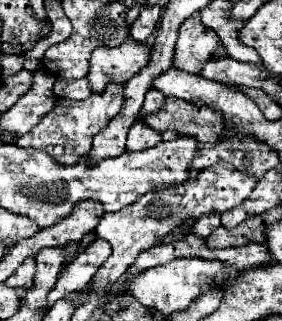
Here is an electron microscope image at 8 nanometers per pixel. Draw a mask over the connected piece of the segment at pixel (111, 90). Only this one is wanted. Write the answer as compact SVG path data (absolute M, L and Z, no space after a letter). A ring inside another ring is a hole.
M107 85L103 93L93 93L83 101L59 99L55 109L45 115L29 133L23 135L17 146L21 148L32 147L46 151L61 165L75 165L79 157L85 157L91 151L91 139L107 127L107 123L121 111L123 107L123 85Z

